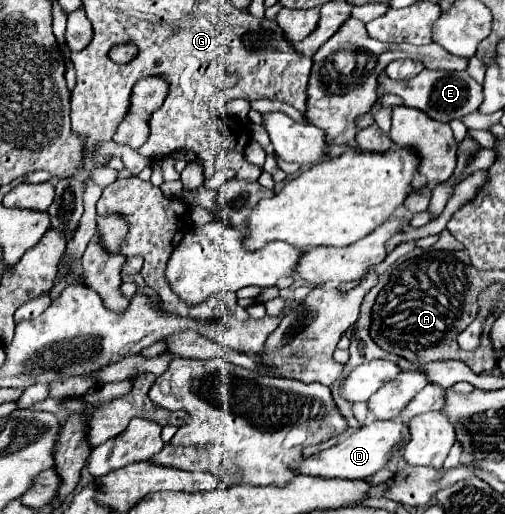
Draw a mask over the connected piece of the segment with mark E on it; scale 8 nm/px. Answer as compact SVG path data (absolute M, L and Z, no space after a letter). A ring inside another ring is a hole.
M422 70L418 76L398 82L390 80L386 74L382 74L382 84L386 92L396 94L404 100L406 106L426 112L430 118L438 122L450 122L454 118L462 118L466 114L472 114L478 110L478 106L484 100L482 84L478 84L468 72L446 72L446 70Z

